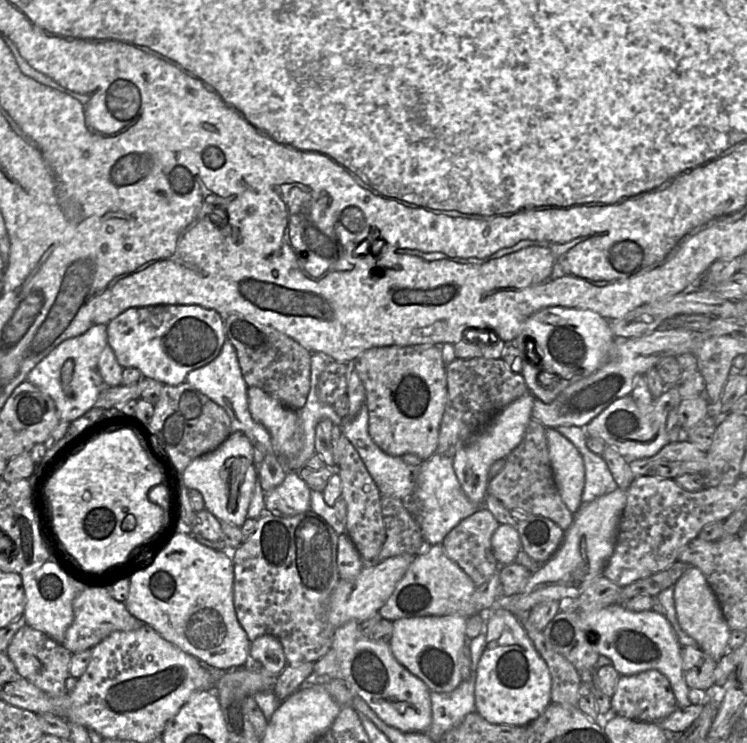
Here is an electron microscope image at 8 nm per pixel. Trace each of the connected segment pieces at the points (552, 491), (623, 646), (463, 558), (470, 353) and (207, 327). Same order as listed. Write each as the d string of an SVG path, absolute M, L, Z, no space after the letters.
M531 419L520 444L506 457L504 468L488 482L488 495L495 496L517 521L543 516L567 531L574 514L563 502L556 486L549 459L546 427Z
M613 604L594 611L578 611L582 629L592 633L600 655L612 660L620 675L632 675L646 670L658 670L672 687L678 708L691 705L682 671L682 645L665 615L653 611L633 612L623 605Z
M481 507L455 526L441 543L447 556L472 579L476 587L483 585L498 570L498 562L493 554L491 538L499 525L500 523L492 513Z
M479 331L479 333L480 335L474 338L463 337L454 344L457 358L501 358L506 343L492 331Z
M191 305L128 308L107 325L108 344L123 368L137 368L144 378L164 385L185 382L189 372L213 361L226 340L224 318L214 309Z

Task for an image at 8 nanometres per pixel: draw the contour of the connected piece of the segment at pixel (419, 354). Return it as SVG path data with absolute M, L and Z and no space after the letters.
M440 346L373 347L355 358L352 367L365 387L365 404L369 414L368 432L374 443L391 456L414 454L422 460L432 457L437 451L440 425L447 403L446 365Z

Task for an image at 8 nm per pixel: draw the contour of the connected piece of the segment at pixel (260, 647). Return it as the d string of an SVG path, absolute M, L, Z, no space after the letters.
M262 635L251 642L250 661L259 667L277 676L287 665L283 647L277 637Z

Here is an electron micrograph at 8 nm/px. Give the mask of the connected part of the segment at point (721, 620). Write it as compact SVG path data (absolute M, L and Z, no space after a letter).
M690 566L680 577L674 586L674 603L681 629L696 641L697 646L716 661L724 656L731 630L715 593L700 569Z

